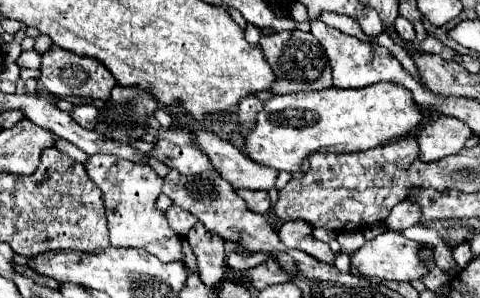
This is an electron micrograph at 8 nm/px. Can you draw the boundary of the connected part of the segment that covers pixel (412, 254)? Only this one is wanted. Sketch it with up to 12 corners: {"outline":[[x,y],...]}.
{"outline":[[385,231],[351,255],[363,275],[415,281],[425,243]]}

